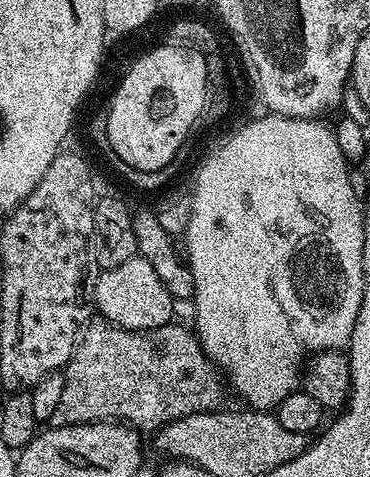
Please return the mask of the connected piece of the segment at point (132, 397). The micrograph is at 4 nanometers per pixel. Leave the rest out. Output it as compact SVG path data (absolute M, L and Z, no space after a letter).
M103 320L89 321L81 329L72 358L63 369L66 388L62 388L62 400L58 400L58 408L54 408L51 425L81 426L87 422L115 420L137 428L159 428L187 414L217 409L226 391L221 371L204 355L195 329L188 327L187 330L178 322L173 320L153 330L124 330Z

